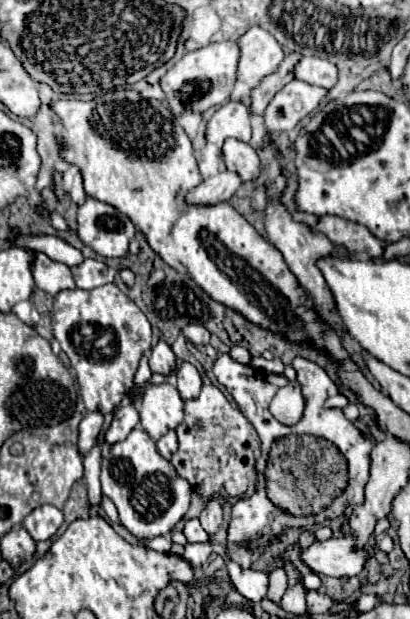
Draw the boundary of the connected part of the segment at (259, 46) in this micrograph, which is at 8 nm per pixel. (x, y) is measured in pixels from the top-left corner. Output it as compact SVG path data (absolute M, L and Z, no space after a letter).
M259 26L249 28L239 38L241 58L239 58L239 70L237 80L245 82L249 88L257 88L259 80L263 76L269 76L279 68L285 54L281 44L275 40L275 36Z

